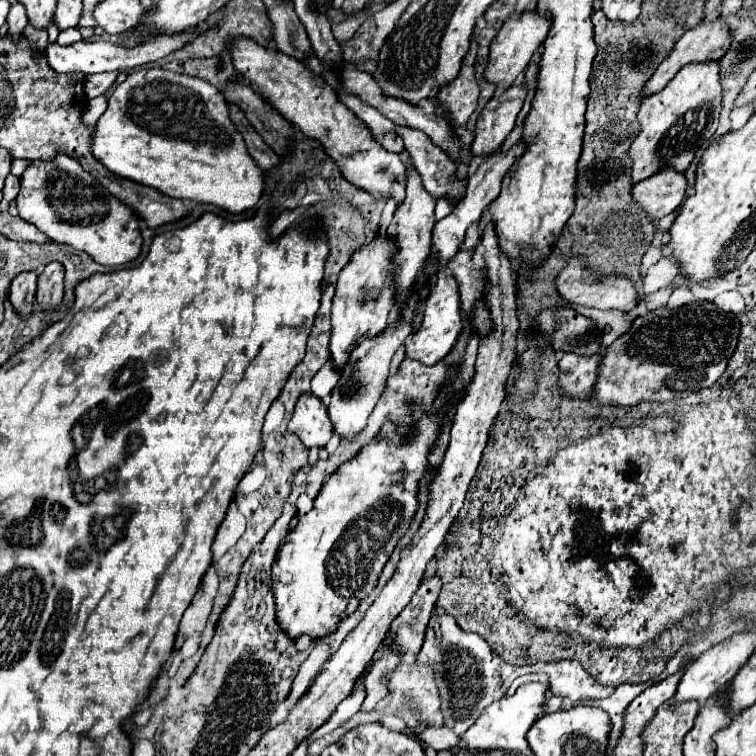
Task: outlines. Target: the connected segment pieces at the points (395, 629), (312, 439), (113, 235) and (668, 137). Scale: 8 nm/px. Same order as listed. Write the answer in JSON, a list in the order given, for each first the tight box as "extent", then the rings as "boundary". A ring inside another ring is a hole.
[{"extent":[389,576,441,654],"boundary":[[[427,576],[421,582],[417,594],[403,608],[403,612],[393,620],[391,632],[395,634],[395,638],[389,648],[395,648],[399,652],[409,652],[409,650],[415,654],[419,652],[439,592],[441,592],[439,576]]]},{"extent":[287,392,333,448],"boundary":[[[309,392],[299,396],[287,430],[291,434],[299,436],[299,440],[307,448],[313,448],[313,446],[321,448],[333,436],[333,426],[329,422],[329,414],[327,414],[325,404]]]},{"extent":[15,154,141,266],"boundary":[[[65,154],[51,162],[35,160],[21,176],[21,192],[15,202],[25,222],[35,224],[53,242],[87,252],[97,264],[119,266],[133,262],[141,254],[141,218]]]},{"extent":[629,60,723,182],"boundary":[[[711,60],[711,62],[697,62],[697,64],[683,66],[681,74],[677,74],[677,78],[673,78],[673,82],[669,82],[669,86],[665,86],[665,90],[651,94],[649,98],[643,100],[641,110],[639,110],[639,122],[643,126],[643,130],[629,150],[629,156],[633,162],[633,182],[645,180],[665,166],[681,170],[681,172],[685,172],[689,168],[697,148],[707,138],[711,138],[719,126],[719,112],[723,106],[721,92],[723,92],[723,88],[721,88],[721,78],[719,78],[719,62]]]}]

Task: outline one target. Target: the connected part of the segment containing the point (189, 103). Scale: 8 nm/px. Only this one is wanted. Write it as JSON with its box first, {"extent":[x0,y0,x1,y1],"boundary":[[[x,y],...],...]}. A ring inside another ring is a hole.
{"extent":[93,68,265,214],"boundary":[[[163,68],[131,72],[127,80],[115,88],[105,114],[95,126],[93,156],[121,178],[155,188],[171,198],[213,204],[229,214],[243,214],[251,210],[265,188],[265,174],[249,156],[243,136],[231,122],[229,104],[223,92],[201,78]]]}

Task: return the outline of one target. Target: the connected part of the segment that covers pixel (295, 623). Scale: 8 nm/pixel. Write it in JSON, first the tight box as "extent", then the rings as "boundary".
{"extent":[271,408,445,640],"boundary":[[[445,408],[437,414],[421,414],[421,410],[417,410],[417,418],[417,432],[409,442],[403,442],[403,438],[397,442],[393,430],[385,430],[385,434],[361,450],[353,462],[345,462],[341,470],[331,474],[315,498],[313,510],[301,516],[299,526],[285,538],[273,564],[271,580],[277,624],[291,640],[301,638],[303,634],[313,640],[333,634],[339,620],[351,616],[359,602],[371,594],[395,544],[405,536],[417,510],[419,480],[427,472],[427,456],[433,442],[437,442],[437,426],[441,426],[441,418],[445,418]]]}

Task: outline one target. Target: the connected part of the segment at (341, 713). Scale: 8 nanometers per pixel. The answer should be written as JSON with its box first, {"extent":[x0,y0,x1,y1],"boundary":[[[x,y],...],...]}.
{"extent":[311,678,367,738],"boundary":[[[361,678],[359,684],[355,686],[353,694],[339,704],[339,708],[337,708],[337,712],[331,716],[331,720],[329,720],[327,724],[323,724],[311,738],[319,738],[319,736],[323,736],[323,734],[329,734],[329,732],[335,730],[341,722],[345,722],[345,720],[349,720],[353,714],[357,714],[359,708],[361,708],[361,704],[363,704],[363,700],[365,700],[365,694],[367,694],[367,692],[365,692],[365,684],[363,684],[363,678]]]}

